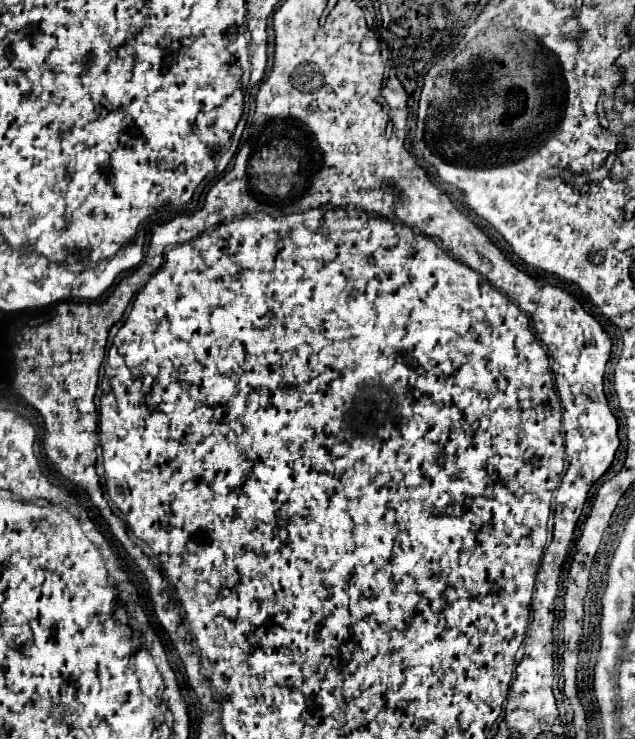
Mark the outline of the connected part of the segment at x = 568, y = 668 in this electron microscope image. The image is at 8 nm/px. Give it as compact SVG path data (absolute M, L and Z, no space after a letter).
M566 649L564 655L564 693L570 699L570 703L578 703L578 695L574 695L574 663L578 663L578 653L572 649Z

